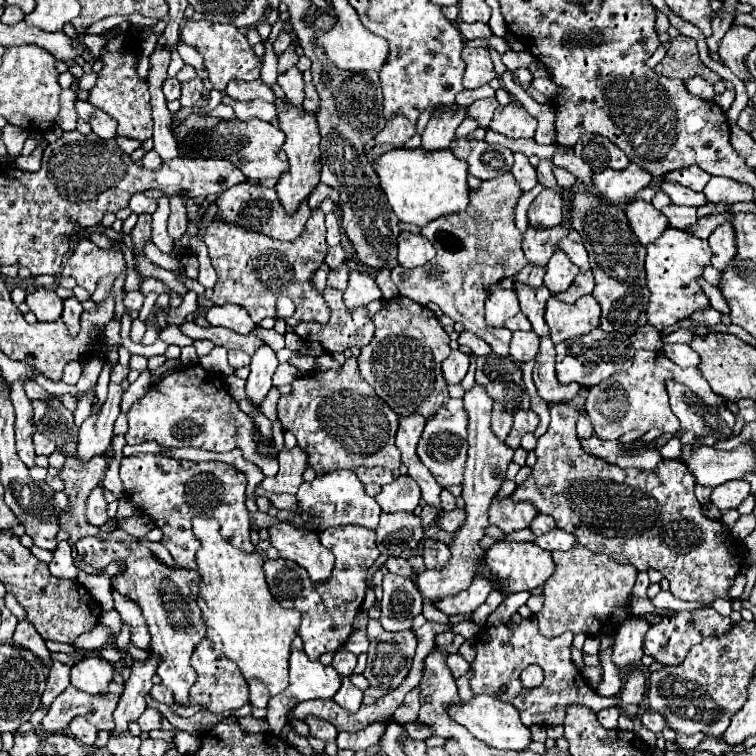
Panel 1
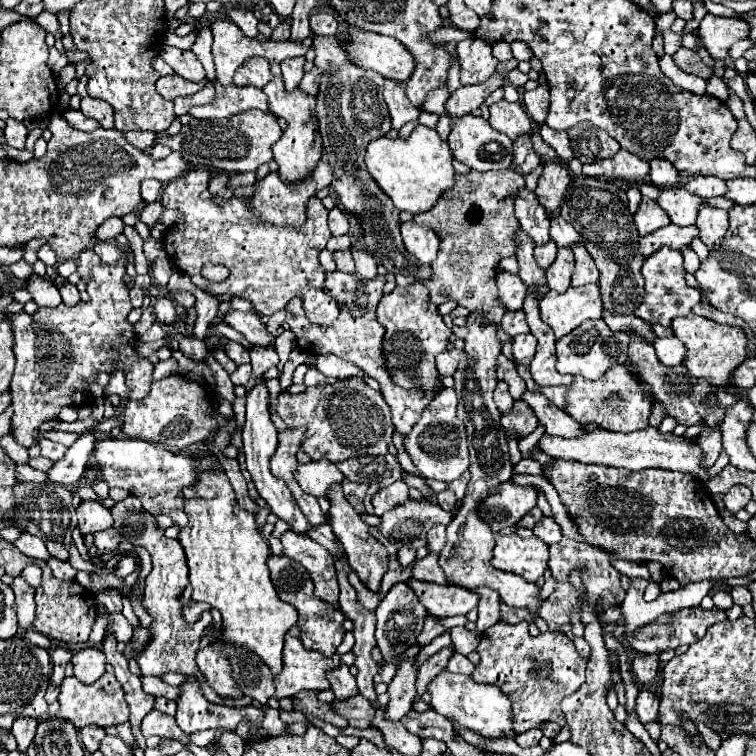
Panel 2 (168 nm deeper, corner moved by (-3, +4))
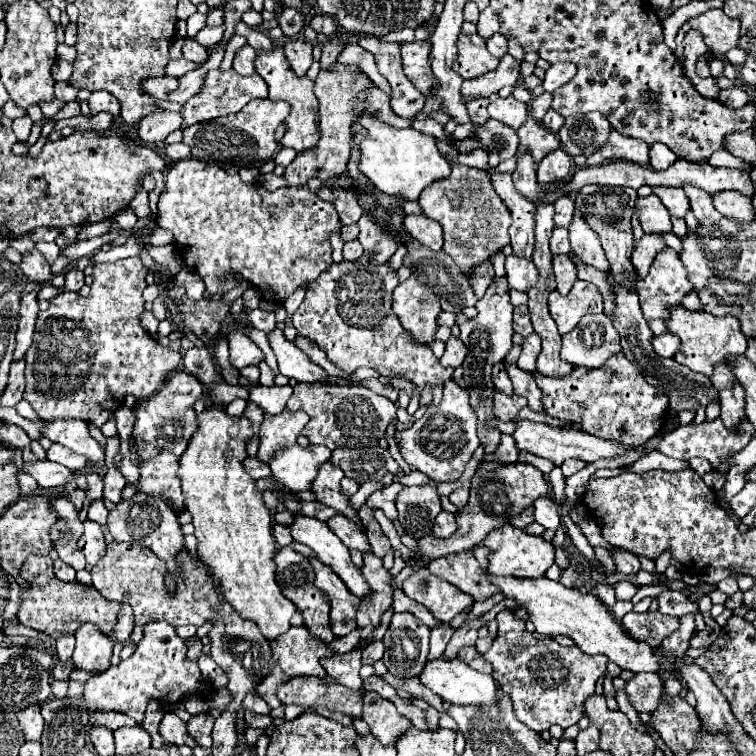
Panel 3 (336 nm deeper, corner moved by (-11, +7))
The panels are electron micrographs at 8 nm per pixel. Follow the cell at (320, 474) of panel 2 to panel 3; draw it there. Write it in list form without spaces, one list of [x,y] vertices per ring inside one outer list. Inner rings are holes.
[[[284,447],[278,449],[270,461],[272,475],[278,479],[280,485],[292,489],[292,491],[306,491],[312,485],[312,479],[316,477],[316,469],[320,463],[330,459],[328,447]]]

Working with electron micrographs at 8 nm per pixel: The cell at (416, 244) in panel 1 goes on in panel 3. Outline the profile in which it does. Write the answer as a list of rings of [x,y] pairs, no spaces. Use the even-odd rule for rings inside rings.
[[[406,215],[404,219],[406,229],[410,231],[410,235],[420,241],[422,245],[426,245],[432,251],[440,251],[442,249],[442,229],[436,221],[424,217],[424,215]]]

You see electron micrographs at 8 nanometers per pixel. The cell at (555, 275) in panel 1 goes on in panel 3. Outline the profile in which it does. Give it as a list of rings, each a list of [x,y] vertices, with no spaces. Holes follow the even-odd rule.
[[[556,255],[552,257],[552,269],[554,269],[554,277],[558,283],[558,293],[568,295],[568,291],[572,289],[574,281],[576,281],[576,267],[570,261],[568,255]]]

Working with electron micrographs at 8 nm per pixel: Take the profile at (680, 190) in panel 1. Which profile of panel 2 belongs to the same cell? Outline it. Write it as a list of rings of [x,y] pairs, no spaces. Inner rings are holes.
[[[652,160],[650,162],[650,180],[658,188],[676,188],[678,180],[678,170],[668,162],[668,160]]]

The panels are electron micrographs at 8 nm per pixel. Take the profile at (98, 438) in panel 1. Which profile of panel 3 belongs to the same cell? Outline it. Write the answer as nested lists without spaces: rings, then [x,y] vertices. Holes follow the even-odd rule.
[[[36,461],[36,463],[24,463],[24,473],[32,475],[36,483],[44,489],[56,489],[64,487],[66,481],[76,479],[76,475],[70,469],[64,469],[58,463],[52,461]]]

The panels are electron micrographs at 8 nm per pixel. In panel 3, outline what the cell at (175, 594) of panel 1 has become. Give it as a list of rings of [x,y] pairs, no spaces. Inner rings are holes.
[[[200,713],[190,719],[188,733],[194,737],[194,741],[200,747],[212,747],[212,725],[214,725],[214,719],[206,713]]]

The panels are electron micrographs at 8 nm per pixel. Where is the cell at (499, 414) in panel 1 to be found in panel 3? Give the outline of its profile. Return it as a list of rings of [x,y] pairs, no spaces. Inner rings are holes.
[[[496,363],[492,367],[492,383],[498,391],[506,393],[506,395],[512,395],[512,383],[510,383],[510,377],[506,375],[506,369],[504,369],[504,363]]]

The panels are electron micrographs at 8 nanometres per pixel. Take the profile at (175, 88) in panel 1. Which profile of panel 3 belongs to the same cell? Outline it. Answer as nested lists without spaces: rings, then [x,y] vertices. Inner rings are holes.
[[[150,77],[148,81],[144,81],[144,91],[150,97],[156,97],[160,101],[166,101],[168,95],[176,89],[178,89],[178,79],[174,79],[174,77],[158,77],[158,79]]]

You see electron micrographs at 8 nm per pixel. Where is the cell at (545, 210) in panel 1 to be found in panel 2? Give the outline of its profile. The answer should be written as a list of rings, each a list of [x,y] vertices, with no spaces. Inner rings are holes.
[[[560,160],[544,162],[544,174],[538,180],[536,198],[546,208],[548,214],[558,212],[564,192],[568,190],[568,184],[570,184],[568,168]]]

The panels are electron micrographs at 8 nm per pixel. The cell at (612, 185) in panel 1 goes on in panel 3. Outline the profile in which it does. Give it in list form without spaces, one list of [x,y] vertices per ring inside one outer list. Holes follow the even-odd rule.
[[[612,129],[612,133],[608,135],[608,145],[596,149],[596,153],[588,157],[586,165],[602,165],[608,161],[630,161],[630,163],[638,163],[646,167],[648,165],[648,145],[640,139],[626,137],[618,133],[616,129]]]

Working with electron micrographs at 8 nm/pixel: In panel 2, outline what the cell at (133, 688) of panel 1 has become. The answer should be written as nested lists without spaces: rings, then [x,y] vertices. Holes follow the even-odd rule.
[[[128,496],[126,500],[118,502],[112,508],[112,516],[114,516],[112,528],[94,534],[94,546],[96,546],[98,554],[102,556],[102,554],[112,552],[116,548],[118,540],[126,538],[130,544],[144,546],[152,558],[152,570],[146,576],[146,592],[144,592],[144,600],[142,600],[142,606],[146,608],[146,612],[152,618],[152,624],[148,626],[148,630],[152,632],[152,640],[148,640],[148,648],[144,648],[144,652],[140,652],[140,656],[136,656],[136,662],[140,666],[140,676],[160,676],[164,672],[174,672],[174,668],[180,668],[182,674],[192,674],[200,680],[203,694],[208,701],[236,707],[252,705],[252,698],[248,696],[238,700],[220,698],[212,688],[206,686],[206,680],[194,662],[194,656],[196,656],[196,650],[200,644],[200,634],[212,622],[212,618],[208,614],[202,614],[202,618],[194,624],[188,624],[184,620],[178,596],[184,590],[184,586],[188,584],[188,564],[184,564],[184,548],[180,546],[180,542],[164,536],[164,530],[160,530],[154,522],[154,516],[142,508],[138,496]]]

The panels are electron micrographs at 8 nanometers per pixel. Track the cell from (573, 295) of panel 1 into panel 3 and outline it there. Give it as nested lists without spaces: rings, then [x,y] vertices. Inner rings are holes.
[[[574,213],[574,219],[572,219],[572,225],[568,227],[568,231],[570,231],[572,251],[576,253],[576,257],[580,261],[584,261],[600,271],[610,269],[598,235],[588,227],[588,223],[584,221],[584,217],[580,217],[580,213]]]

